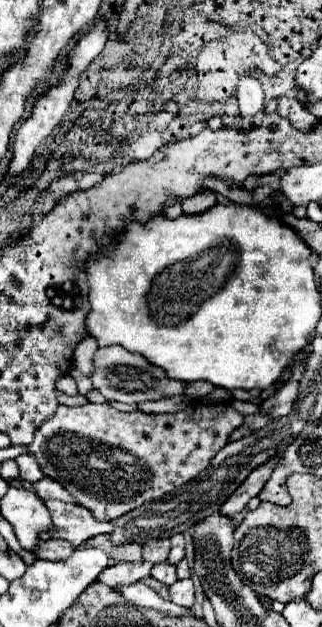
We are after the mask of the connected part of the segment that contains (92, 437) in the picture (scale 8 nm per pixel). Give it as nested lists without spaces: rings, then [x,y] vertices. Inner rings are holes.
[[[217,401],[207,405],[193,403],[193,407],[187,405],[177,413],[155,413],[155,415],[143,413],[139,409],[133,413],[115,411],[107,403],[101,405],[87,403],[83,407],[59,405],[57,411],[37,427],[35,439],[27,447],[27,451],[35,455],[45,477],[59,481],[75,497],[75,503],[89,509],[95,519],[111,521],[195,479],[211,463],[217,451],[229,443],[229,435],[243,425],[243,419],[245,415],[235,411],[229,401],[221,403]]]

